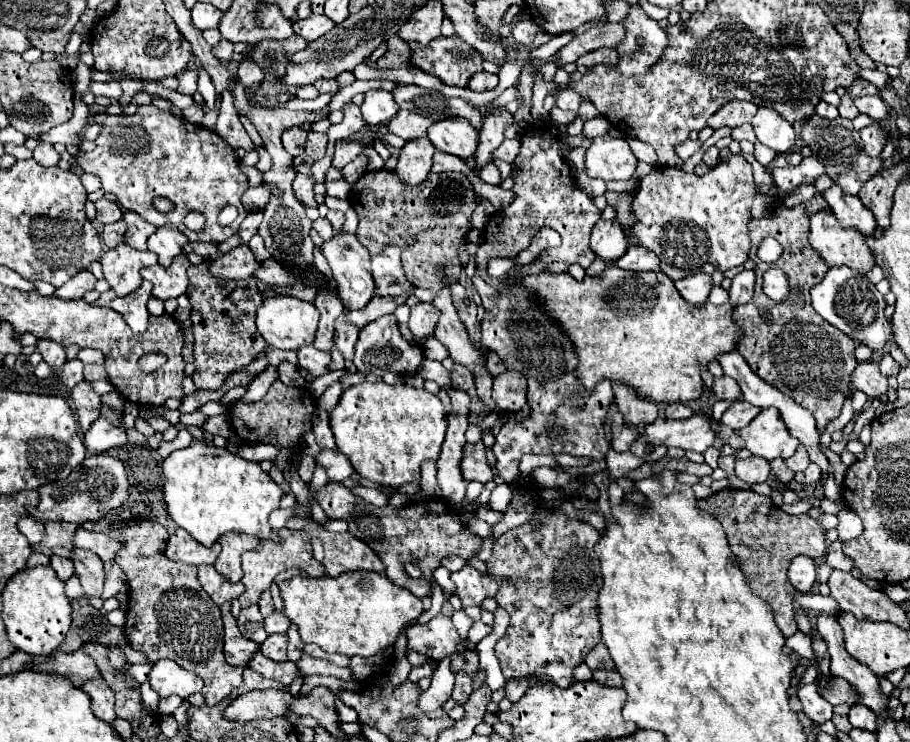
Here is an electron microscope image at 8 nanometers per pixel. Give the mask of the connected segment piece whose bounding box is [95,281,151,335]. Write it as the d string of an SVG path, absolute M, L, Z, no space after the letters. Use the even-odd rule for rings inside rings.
M143 281L131 295L127 297L117 297L111 289L101 293L101 297L95 301L95 305L109 307L117 311L125 323L131 327L135 335L141 335L147 331L147 299L151 297L151 285L149 281Z

